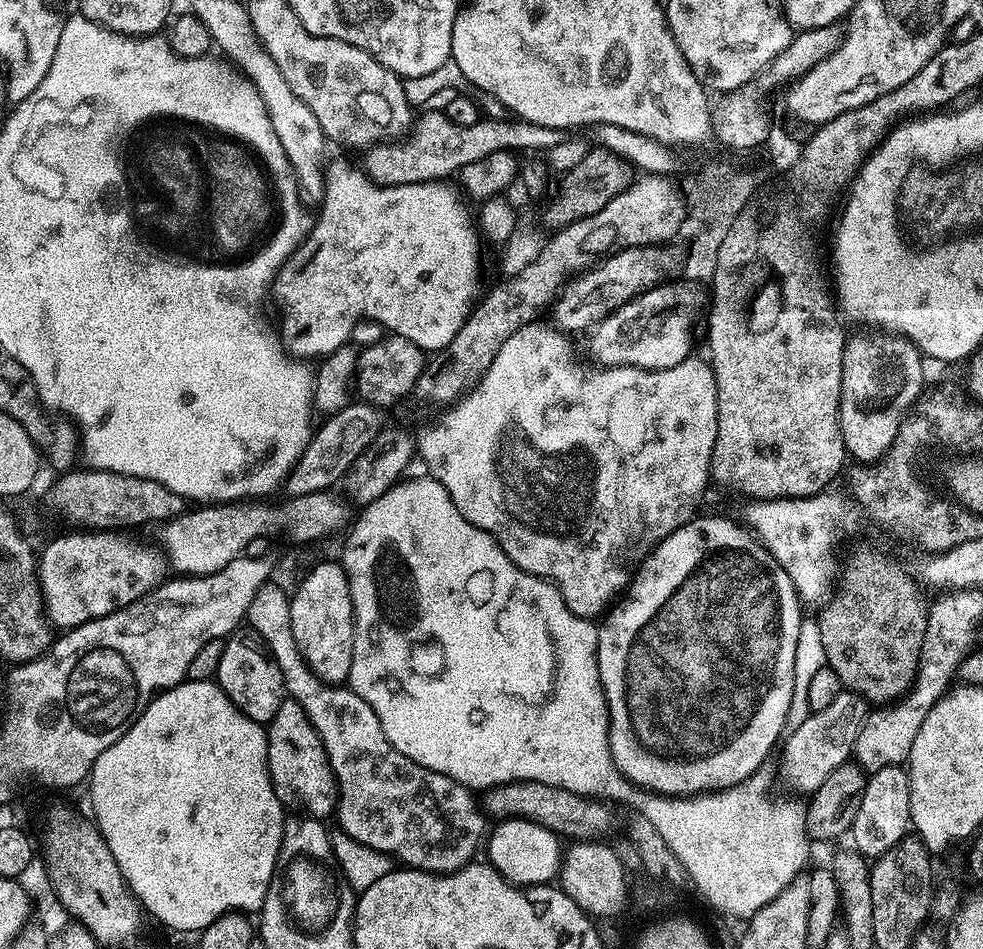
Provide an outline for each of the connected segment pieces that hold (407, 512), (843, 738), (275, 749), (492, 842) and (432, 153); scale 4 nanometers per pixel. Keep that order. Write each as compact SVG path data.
M425 478L425 480L408 479L401 479L393 484L392 489L386 494L382 494L377 500L371 500L368 504L363 505L362 511L364 513L361 516L359 513L351 521L350 527L346 532L346 535L348 534L348 557L343 557L342 563L344 573L348 575L350 598L352 599L352 661L350 662L350 674L347 679L347 683L352 691L359 694L372 707L374 714L378 714L378 722L382 722L382 730L386 734L386 738L390 738L392 745L402 754L406 754L406 758L410 758L414 763L426 766L438 774L446 774L450 778L457 780L458 783L464 784L473 790L481 790L480 788L491 790L493 788L501 788L504 784L517 784L525 780L526 782L542 782L546 786L558 786L562 790L570 790L574 794L589 798L599 798L604 792L612 792L612 780L616 778L616 776L612 776L612 771L616 769L616 764L612 760L612 751L608 741L608 703L606 702L606 694L604 693L604 687L600 681L600 671L598 670L597 625L587 616L574 614L570 610L570 606L566 606L560 589L551 580L543 580L541 576L535 576L519 568L506 555L502 550L502 546L490 533L471 524L460 513L458 506L454 506L454 502L450 498L446 486L442 486L442 482L431 478Z
M841 690L838 698L830 702L830 706L817 712L809 712L806 722L795 725L783 741L784 753L780 756L781 778L796 792L816 792L818 786L826 782L826 774L849 763L858 730L869 711L869 705L858 693Z
M286 698L282 706L278 706L278 714L274 714L274 718L266 726L266 731L268 733L268 769L276 791L281 794L293 792L297 802L308 811L305 813L309 817L331 817L336 810L336 779L330 762L326 758L322 738L318 738L310 718L306 718L300 703Z
M504 818L497 824L500 825L493 832L491 829L486 840L486 860L498 870L498 874L502 874L504 880L517 886L535 886L548 884L559 877L562 869L562 840L557 833L525 818Z
M443 111L428 112L424 117L417 119L414 129L411 131L412 140L405 142L385 142L374 146L363 153L364 164L363 171L367 172L377 184L427 184L429 182L440 182L448 175L459 173L462 166L467 166L469 162L478 162L478 158L486 158L486 154L495 152L507 152L509 150L527 150L529 153L546 154L558 142L566 142L569 136L569 129L566 128L547 128L531 124L519 118L508 120L486 120L480 118L473 125L462 126L457 122L451 121Z

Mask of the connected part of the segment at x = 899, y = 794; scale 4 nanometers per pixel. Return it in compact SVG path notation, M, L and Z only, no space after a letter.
M901 765L883 767L868 776L859 806L850 829L855 851L868 860L875 860L904 839L911 825L910 792L907 769Z

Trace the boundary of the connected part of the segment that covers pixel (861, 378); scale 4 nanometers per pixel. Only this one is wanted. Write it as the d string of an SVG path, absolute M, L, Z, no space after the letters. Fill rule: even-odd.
M866 334L868 336L860 338L844 345L844 361L842 362L842 394L840 395L840 429L842 430L842 438L844 439L844 451L849 457L852 456L857 460L860 466L872 466L882 459L891 450L892 444L895 442L895 436L898 434L899 427L912 412L914 405L920 400L924 387L924 364L922 353L902 336L894 336L891 334Z

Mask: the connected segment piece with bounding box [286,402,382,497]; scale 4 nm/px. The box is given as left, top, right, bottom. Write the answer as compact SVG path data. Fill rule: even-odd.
M349 402L344 409L338 410L323 421L324 425L317 427L312 438L300 455L300 460L293 466L286 477L286 489L289 497L314 494L324 489L336 486L340 479L347 477L352 471L352 464L376 441L380 434L382 421L381 413L371 404L363 402Z

